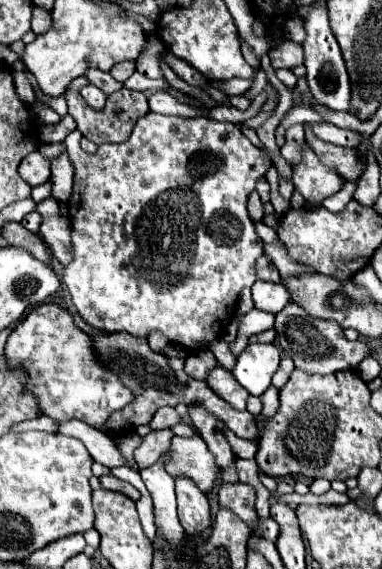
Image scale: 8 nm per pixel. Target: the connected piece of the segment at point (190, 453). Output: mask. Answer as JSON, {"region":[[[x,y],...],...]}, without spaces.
{"region":[[[198,435],[190,439],[174,437],[172,451],[174,461],[166,465],[168,473],[172,477],[188,477],[202,493],[208,493],[214,487],[216,473],[220,471],[220,467],[216,465],[216,459],[208,451],[204,439]]]}

